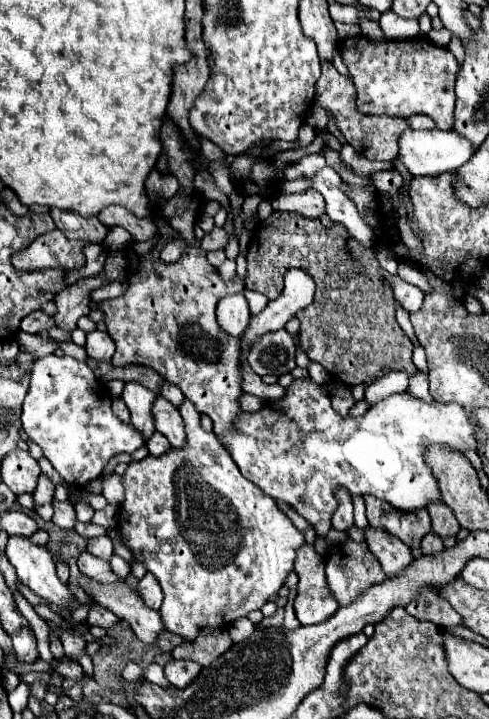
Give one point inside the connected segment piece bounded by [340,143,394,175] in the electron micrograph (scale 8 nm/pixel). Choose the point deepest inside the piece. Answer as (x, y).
(360, 164)

